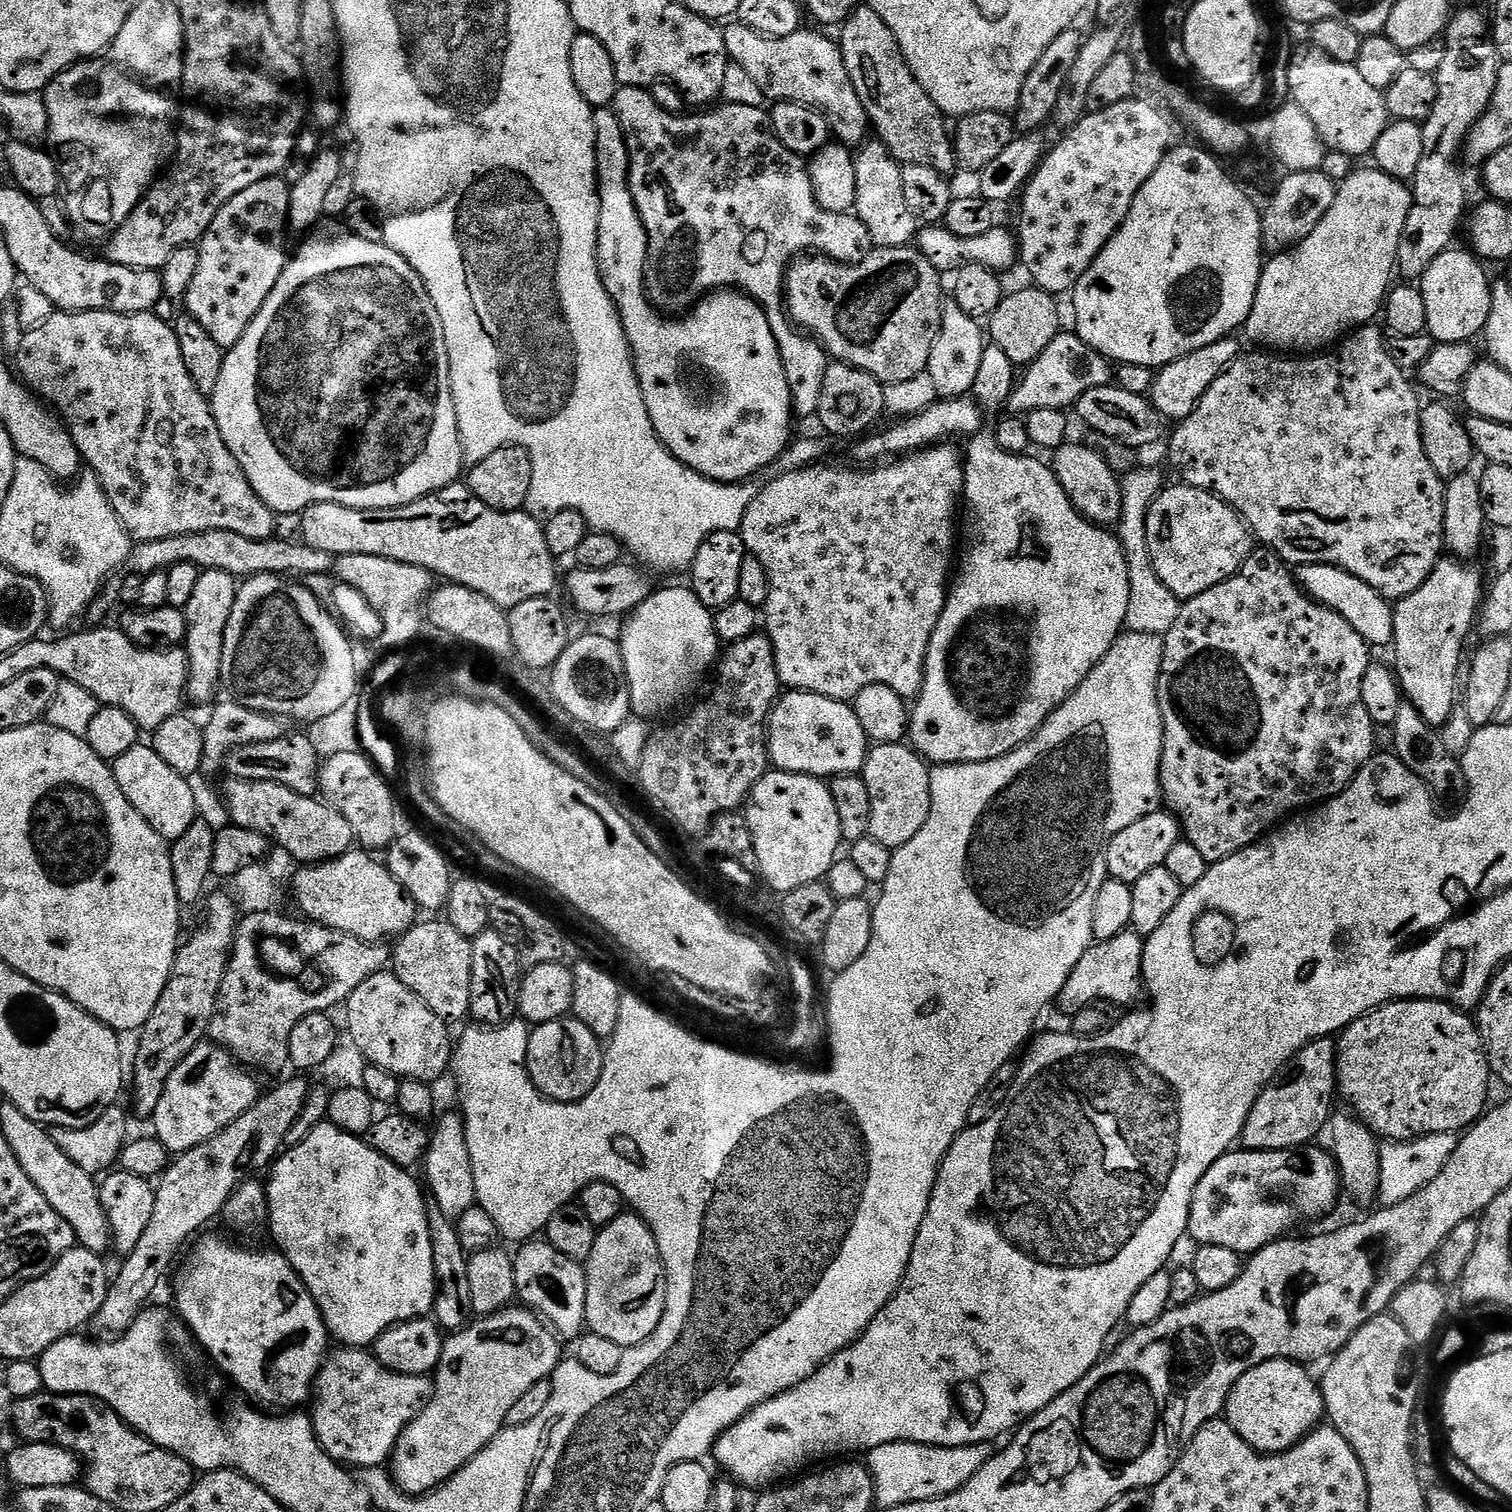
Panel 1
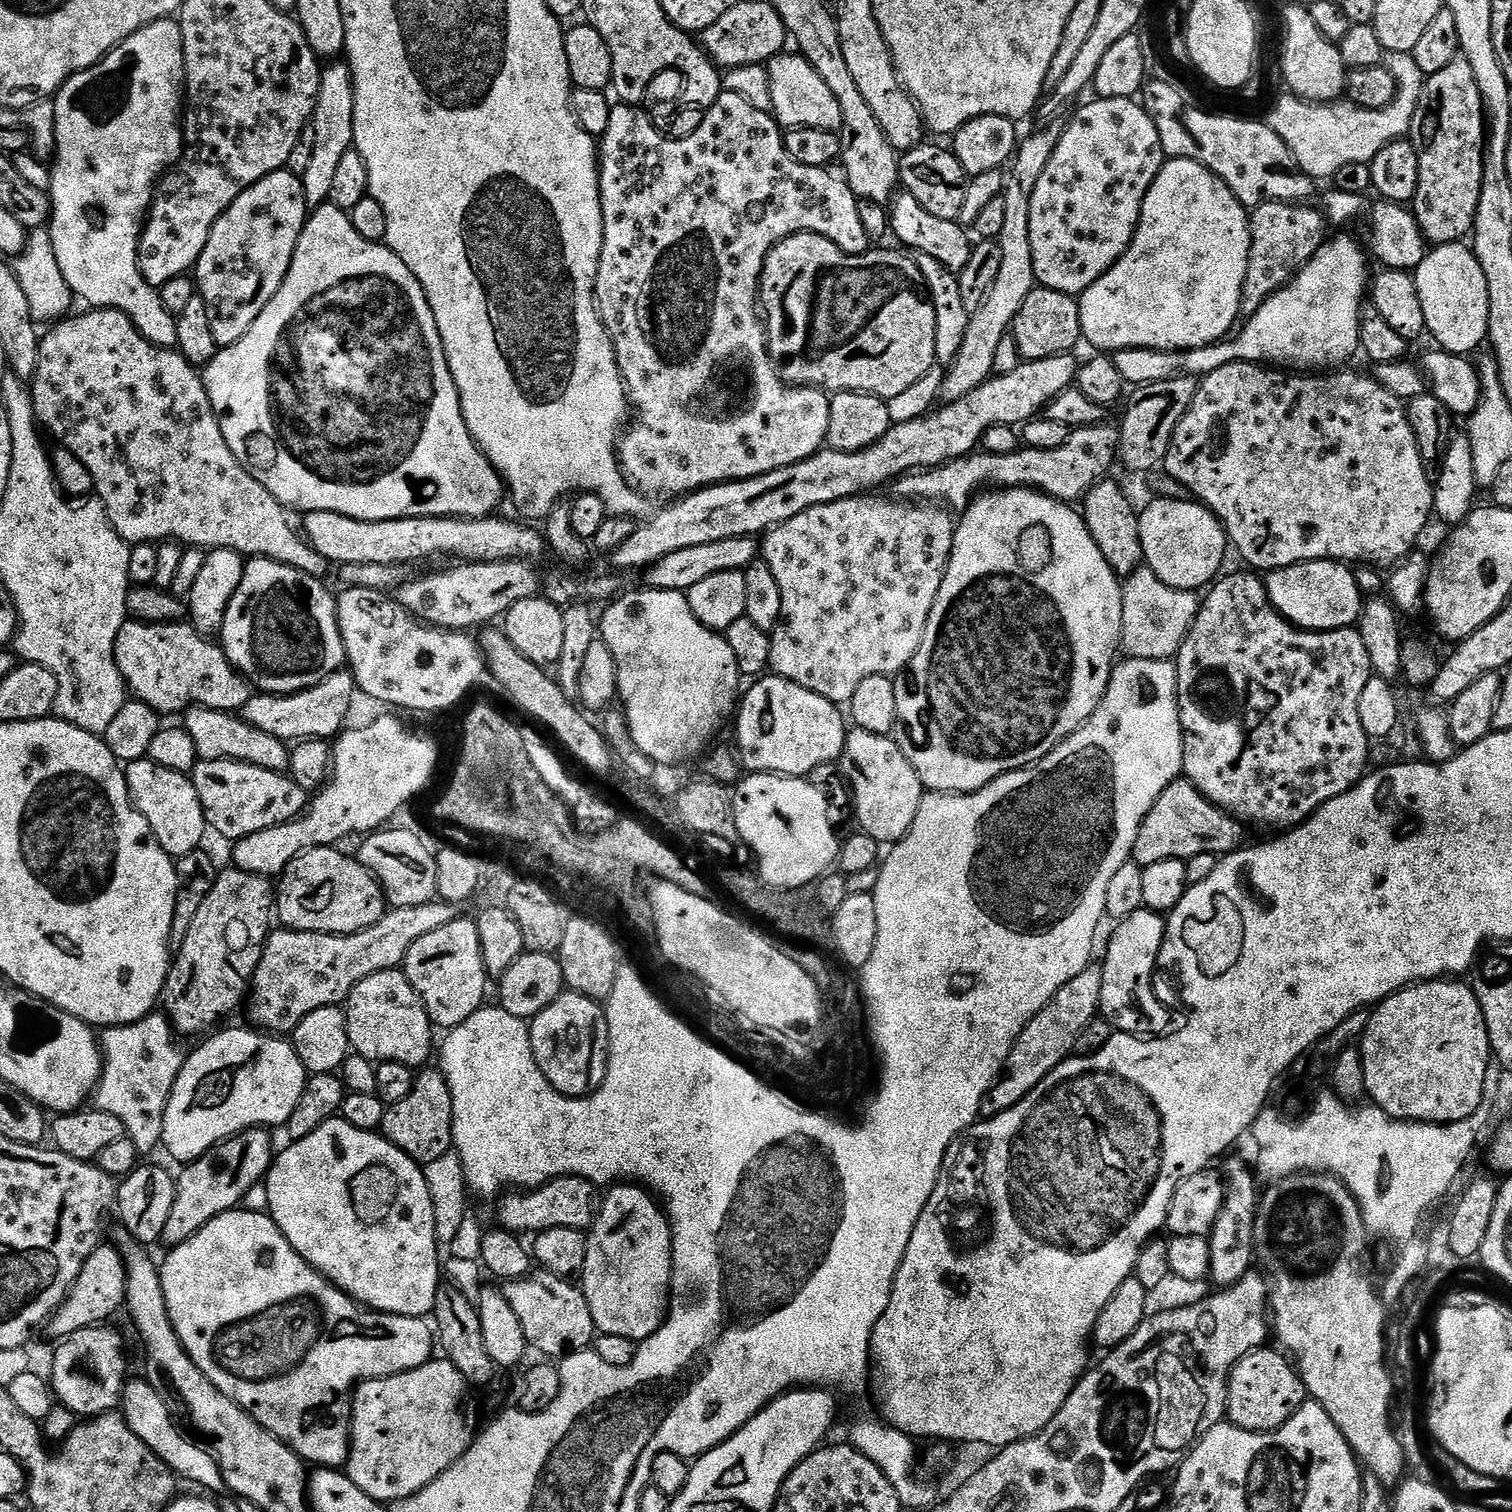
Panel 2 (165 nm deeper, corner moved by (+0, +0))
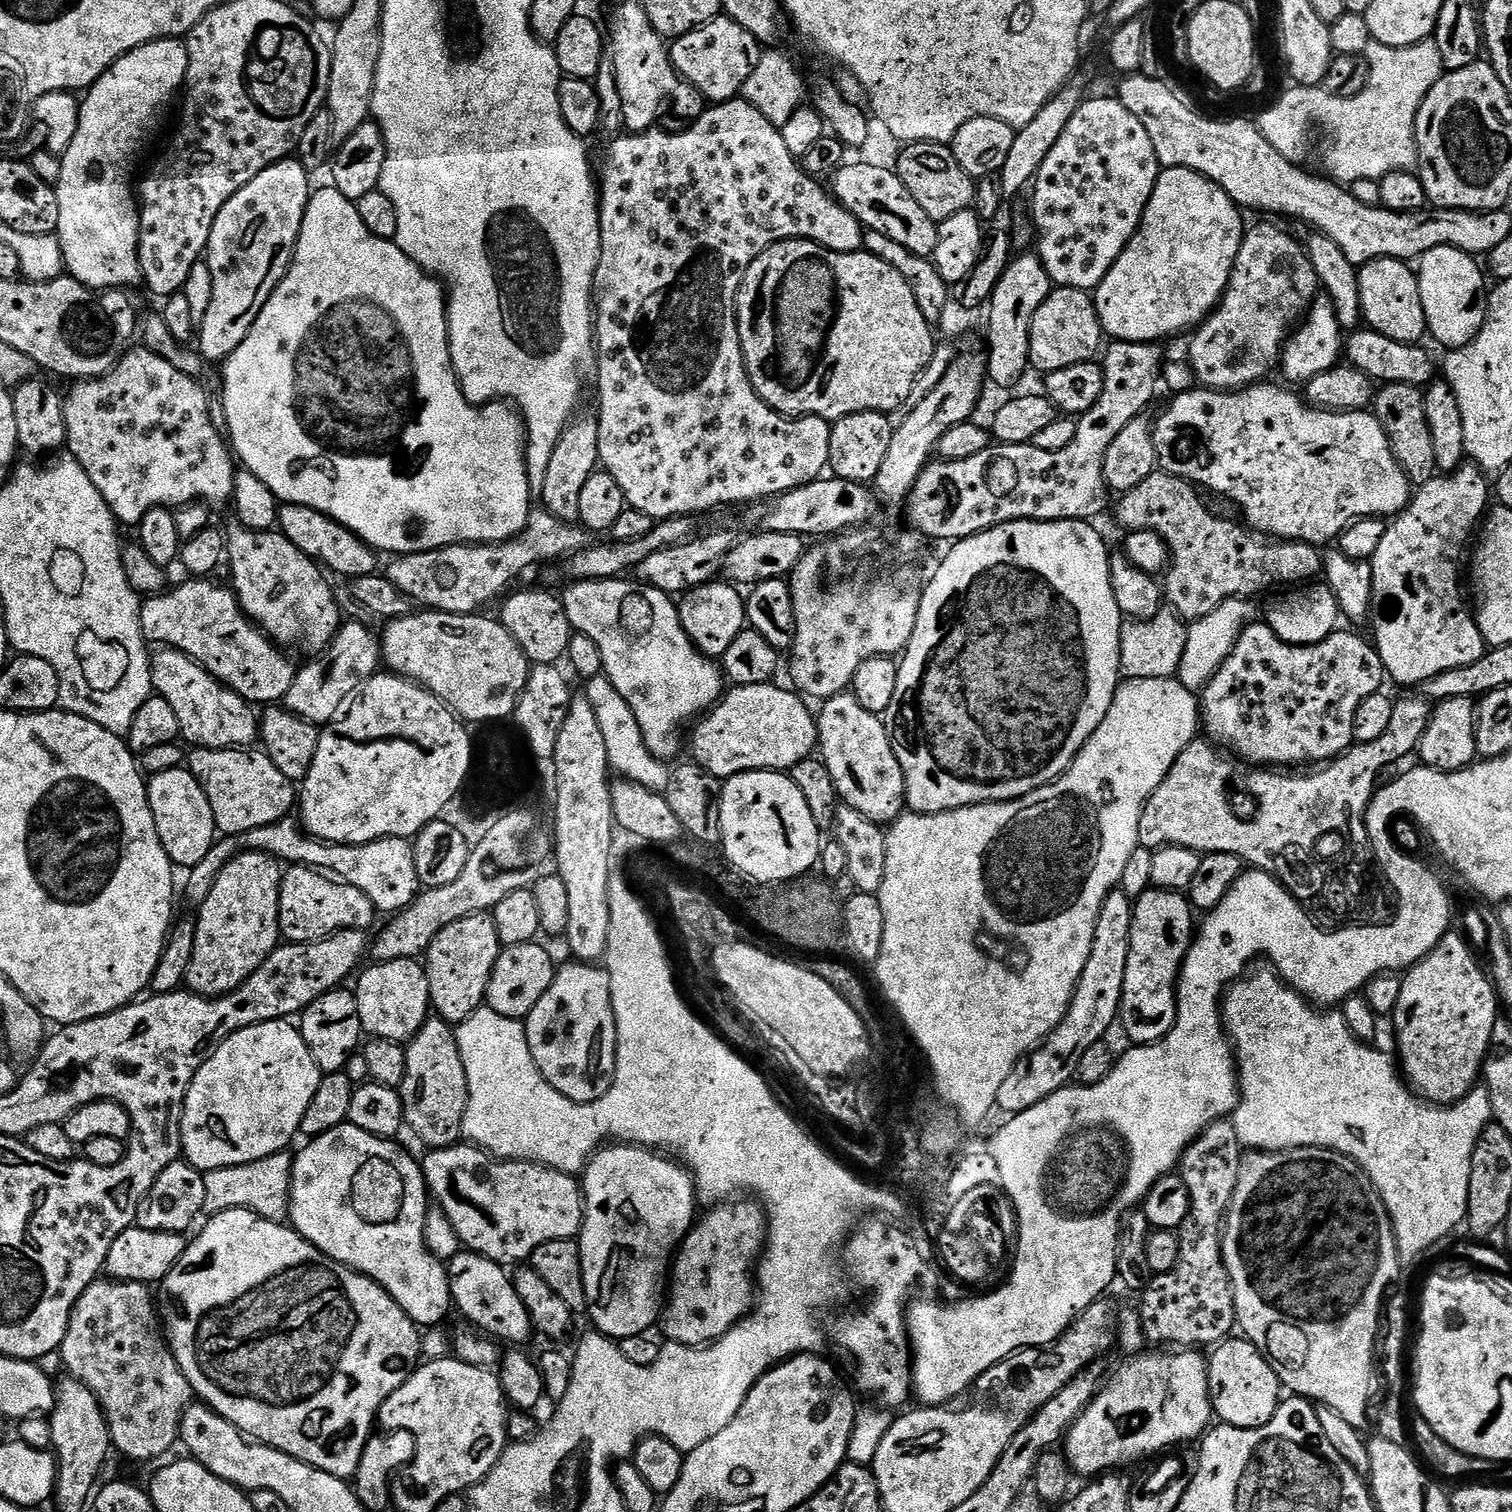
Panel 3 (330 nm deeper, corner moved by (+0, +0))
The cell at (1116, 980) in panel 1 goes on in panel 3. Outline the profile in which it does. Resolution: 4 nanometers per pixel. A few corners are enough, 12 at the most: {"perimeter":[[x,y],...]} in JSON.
{"perimeter":[[1187,895],[1134,902],[1118,1013],[1133,1045],[1176,1025]]}

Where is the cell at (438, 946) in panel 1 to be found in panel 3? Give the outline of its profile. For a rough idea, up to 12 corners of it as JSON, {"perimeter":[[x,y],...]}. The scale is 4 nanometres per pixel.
{"perimeter":[[491,915],[441,930],[422,957],[432,1008],[482,1007],[501,951]]}

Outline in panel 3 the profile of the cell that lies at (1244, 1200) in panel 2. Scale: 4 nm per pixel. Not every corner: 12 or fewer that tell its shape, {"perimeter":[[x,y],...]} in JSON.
{"perimeter":[[1225,1118],[1178,1174],[1190,1194],[1174,1270],[1139,1293],[1153,1345],[1192,1350],[1237,1327],[1220,1238],[1242,1145]]}

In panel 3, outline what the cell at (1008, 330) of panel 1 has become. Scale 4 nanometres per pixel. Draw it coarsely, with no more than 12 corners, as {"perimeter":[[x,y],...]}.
{"perimeter":[[1053,287],[1030,326],[1031,367],[1095,361],[1095,299]]}

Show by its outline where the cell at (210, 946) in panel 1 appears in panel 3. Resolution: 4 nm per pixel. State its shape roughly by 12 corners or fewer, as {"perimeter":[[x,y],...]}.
{"perimeter":[[241,852],[195,917],[187,991],[225,996],[281,943],[282,864]]}

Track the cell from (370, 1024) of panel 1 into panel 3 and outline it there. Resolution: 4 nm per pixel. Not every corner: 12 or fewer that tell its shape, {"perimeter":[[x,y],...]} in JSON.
{"perimeter":[[413,958],[365,967],[361,1029],[399,1044],[430,1018],[430,982]]}

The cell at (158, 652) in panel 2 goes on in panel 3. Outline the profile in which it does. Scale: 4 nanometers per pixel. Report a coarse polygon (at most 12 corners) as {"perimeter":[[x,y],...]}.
{"perimeter":[[212,578],[141,603],[145,641],[185,652],[253,706],[279,705],[289,653]]}

